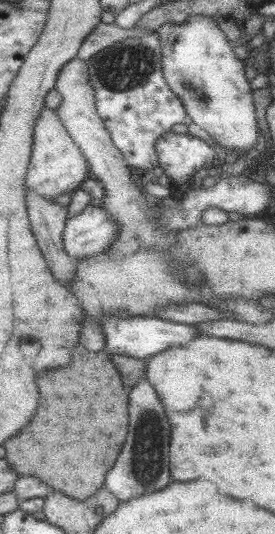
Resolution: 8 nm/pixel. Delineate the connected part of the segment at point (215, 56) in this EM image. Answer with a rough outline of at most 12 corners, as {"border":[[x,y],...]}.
{"border":[[215,20],[154,32],[164,83],[215,144],[259,136],[242,61]]}

